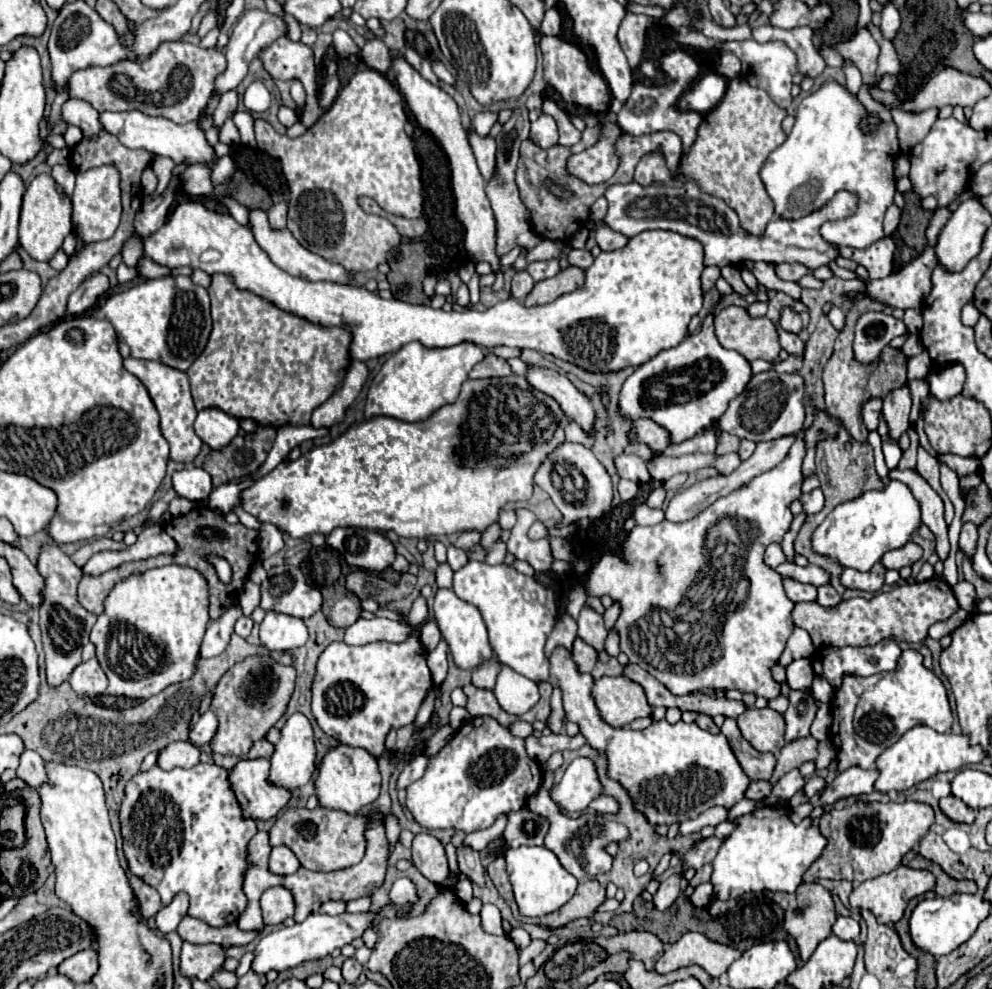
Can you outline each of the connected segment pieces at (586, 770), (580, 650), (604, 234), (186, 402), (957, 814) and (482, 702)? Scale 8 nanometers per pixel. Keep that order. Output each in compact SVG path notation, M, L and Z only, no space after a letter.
M578 757L574 759L562 781L552 787L550 797L564 813L578 813L588 807L592 799L596 799L602 793L602 785L596 777L594 763L590 759Z
M576 639L574 649L572 649L572 659L580 673L590 673L598 661L598 653L590 645L584 645L584 641Z
M602 225L598 231L596 231L596 243L602 251L614 251L614 249L620 249L626 245L628 237L624 237L622 233L616 233L612 231L608 225Z
M132 357L124 361L124 367L132 375L136 375L148 389L148 393L160 413L160 431L170 445L170 459L176 463L192 463L202 449L202 441L194 433L196 409L194 409L192 395L190 395L188 375L184 371L172 369L160 361L142 361L142 359L132 359Z
M952 795L940 799L940 809L948 819L952 819L956 823L968 823L970 825L976 819L976 811L968 809L962 801L956 801L956 797L952 797Z
M466 685L464 693L468 697L466 711L472 717L488 715L488 717L494 717L502 727L510 727L508 725L508 713L504 713L504 709L500 709L492 691L482 691L482 689L476 689L474 685Z

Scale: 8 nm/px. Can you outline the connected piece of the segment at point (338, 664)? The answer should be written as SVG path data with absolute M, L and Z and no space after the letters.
M416 637L400 645L386 643L386 641L368 643L362 647L352 647L346 643L332 643L320 655L316 671L318 671L316 681L312 685L312 713L316 717L318 727L326 735L340 739L340 743L350 745L350 747L362 747L374 757L382 755L384 739L392 727L398 729L416 719L416 713L426 697L426 691L432 687L430 669L426 665L426 653Z

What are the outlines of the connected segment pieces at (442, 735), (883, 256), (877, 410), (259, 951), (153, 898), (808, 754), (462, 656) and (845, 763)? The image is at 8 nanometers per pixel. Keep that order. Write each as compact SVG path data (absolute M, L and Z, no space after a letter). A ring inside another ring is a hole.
M449 725L443 726L426 743L424 753L427 756L435 755L448 741L450 741L453 734L454 730Z
M884 237L880 241L876 241L874 245L870 245L868 249L864 251L858 251L858 249L840 249L840 253L848 259L854 259L856 263L864 265L870 273L870 279L884 279L892 273L894 269L894 251L896 251L896 245L890 237Z
M872 397L872 399L868 399L868 401L864 403L862 417L864 417L864 425L866 425L870 431L877 430L881 411L882 399L878 399L878 397Z
M364 911L364 913L342 913L342 915L324 915L324 913L312 913L308 915L306 921L302 923L294 923L292 927L282 927L278 931L272 931L268 935L264 935L258 945L256 945L256 959L252 969L256 973L266 973L270 969L276 971L286 971L292 967L298 967L306 961L316 961L316 959L324 959L326 955L330 955L336 949L342 949L344 945L352 943L354 939L362 937L366 929L370 929L374 925L376 913L372 911Z
M130 877L130 885L140 901L140 915L142 919L150 919L158 913L160 909L160 895L156 893L156 889L152 889L150 885L146 885L144 881L140 881L138 877Z
M804 737L800 741L786 743L776 757L776 767L772 775L772 783L776 783L788 771L800 767L806 761L816 761L818 757L818 741L814 737Z
M438 589L436 597L434 597L434 615L436 615L436 623L440 627L442 639L448 643L448 649L452 653L456 667L472 671L472 669L478 669L482 663L494 659L492 647L488 643L486 623L474 605L468 605L466 601L458 599L452 589Z
M914 649L902 651L896 669L890 673L876 674L868 679L850 677L850 675L844 677L842 687L834 693L830 709L834 715L830 727L830 741L836 748L838 771L846 771L850 767L870 769L876 757L884 749L894 745L914 725L926 725L938 733L948 733L952 727L952 711L948 705L946 687L932 671L924 669L922 655ZM852 715L854 715L856 741L852 733Z

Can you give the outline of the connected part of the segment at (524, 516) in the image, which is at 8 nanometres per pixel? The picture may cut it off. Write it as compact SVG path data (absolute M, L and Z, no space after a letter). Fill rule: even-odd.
M516 509L516 515L518 515L518 521L512 527L510 541L506 543L508 553L520 561L530 563L536 571L548 571L550 563L552 563L548 539L542 539L542 541L528 539L528 530L537 518L528 509ZM520 511L524 511L524 513L520 513Z

